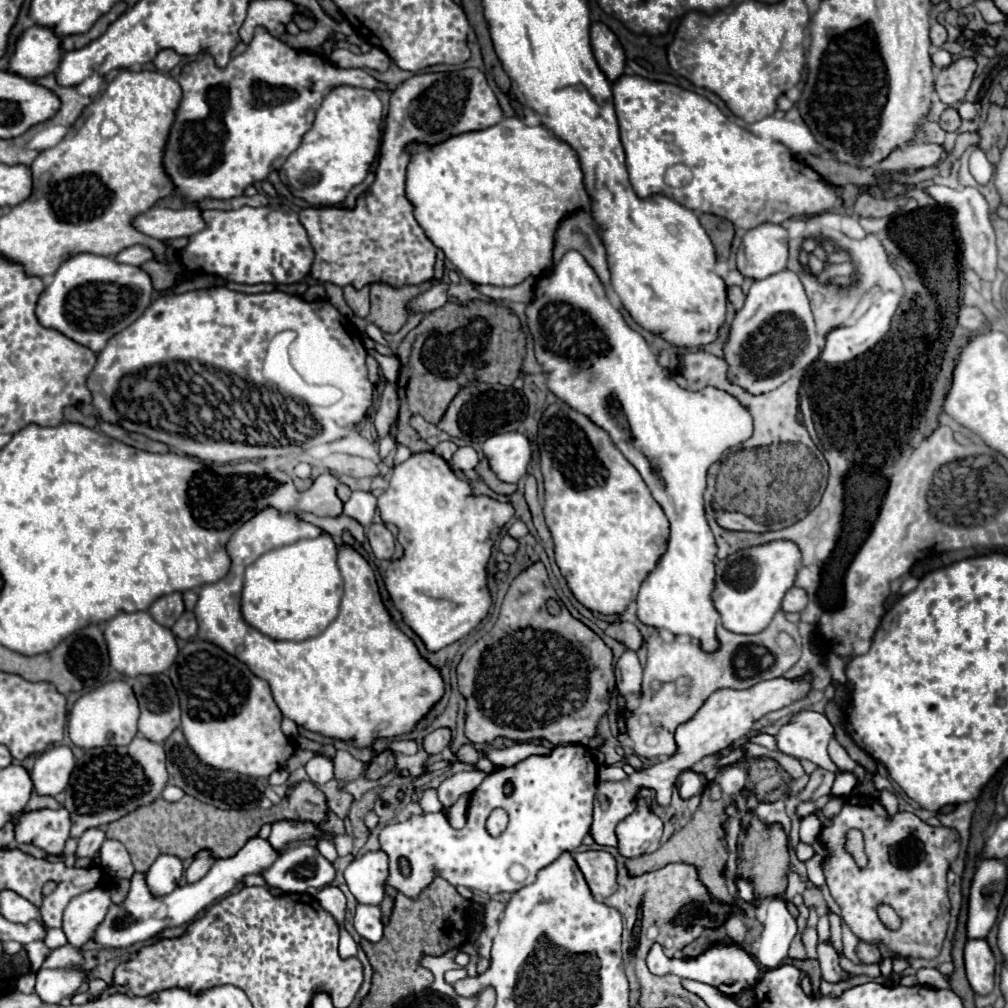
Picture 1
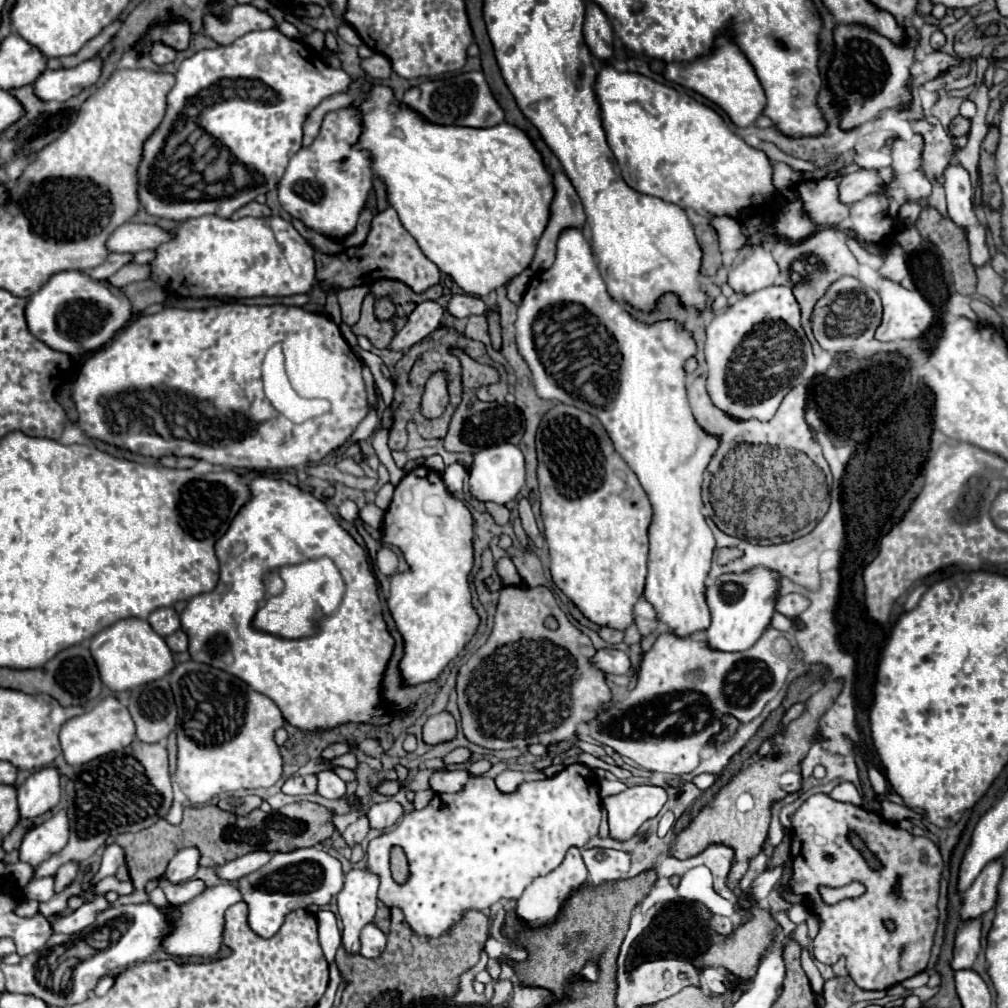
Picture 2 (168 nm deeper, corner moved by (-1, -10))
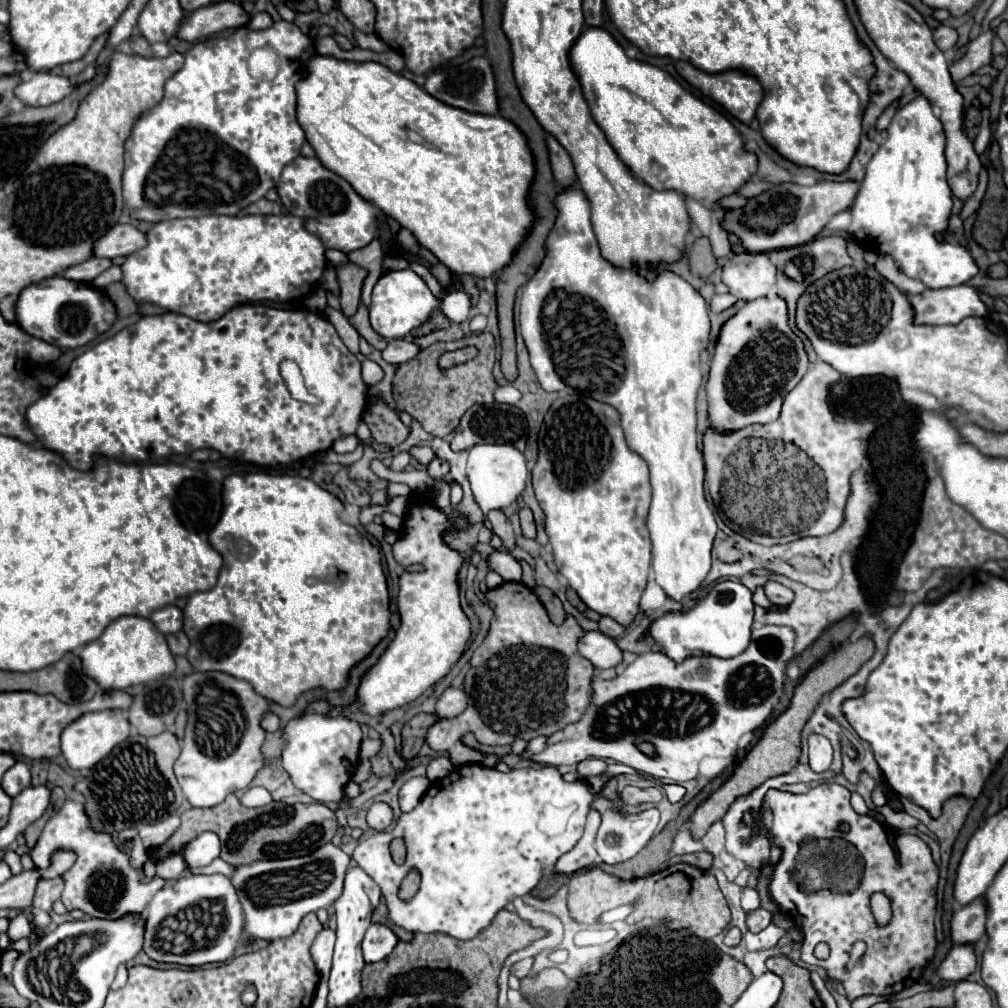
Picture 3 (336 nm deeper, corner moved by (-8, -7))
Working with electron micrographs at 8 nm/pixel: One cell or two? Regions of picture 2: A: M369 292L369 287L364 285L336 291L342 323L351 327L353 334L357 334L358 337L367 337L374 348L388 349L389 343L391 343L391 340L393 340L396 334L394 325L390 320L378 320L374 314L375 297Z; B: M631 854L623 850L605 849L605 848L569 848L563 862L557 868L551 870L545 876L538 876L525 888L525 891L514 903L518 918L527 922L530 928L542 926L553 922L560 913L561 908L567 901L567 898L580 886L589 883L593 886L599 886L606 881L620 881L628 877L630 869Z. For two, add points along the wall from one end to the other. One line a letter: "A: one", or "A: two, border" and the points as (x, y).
A: two, border (368, 292), (361, 303), (358, 319), (349, 326)
B: two, border (581, 849), (581, 857), (588, 871), (588, 882)

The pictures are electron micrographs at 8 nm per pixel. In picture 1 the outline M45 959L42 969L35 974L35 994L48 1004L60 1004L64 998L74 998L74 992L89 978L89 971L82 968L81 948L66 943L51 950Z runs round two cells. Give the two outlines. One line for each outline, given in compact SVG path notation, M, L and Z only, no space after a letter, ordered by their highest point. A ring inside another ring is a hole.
M69 943L64 946L51 950L43 963L44 968L71 968L82 967L83 956L81 955L81 948L74 948Z
M82 967L44 968L35 974L35 994L44 1003L60 1004L64 998L74 998L73 994L89 978L89 971Z

